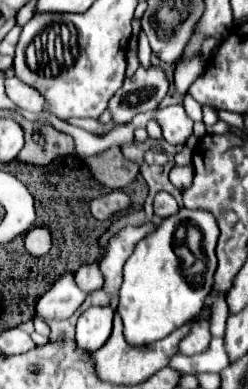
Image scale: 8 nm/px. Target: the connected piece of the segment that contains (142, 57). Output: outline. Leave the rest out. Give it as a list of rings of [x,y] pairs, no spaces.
[[[143,30],[140,31],[138,35],[139,40],[139,52],[138,58],[141,66],[148,68],[151,66],[151,54],[150,46],[148,46],[148,38]]]

